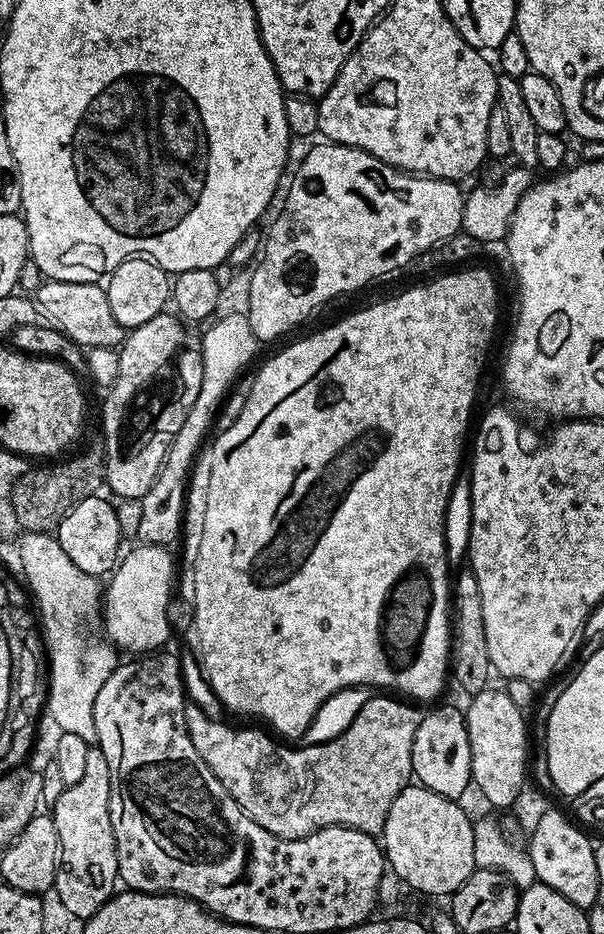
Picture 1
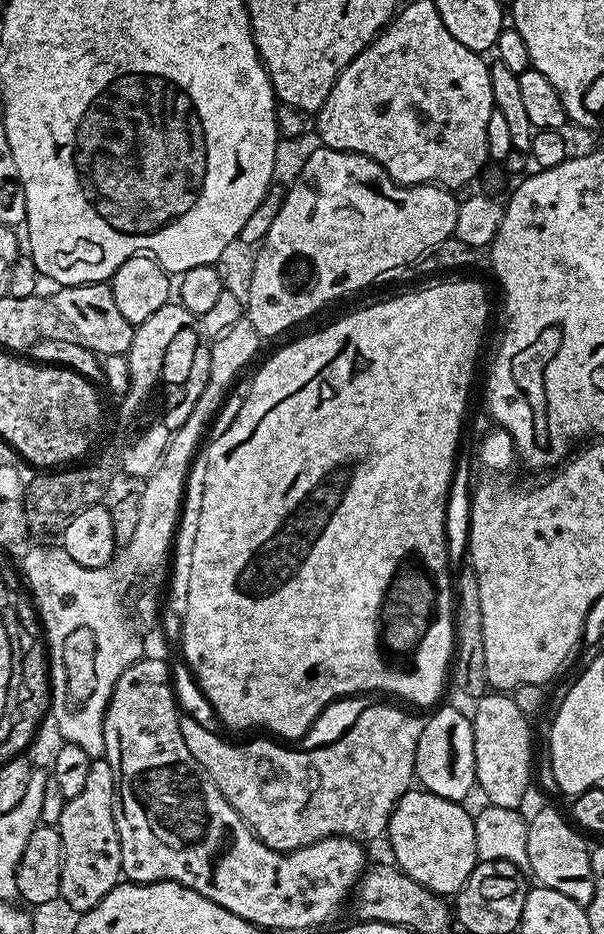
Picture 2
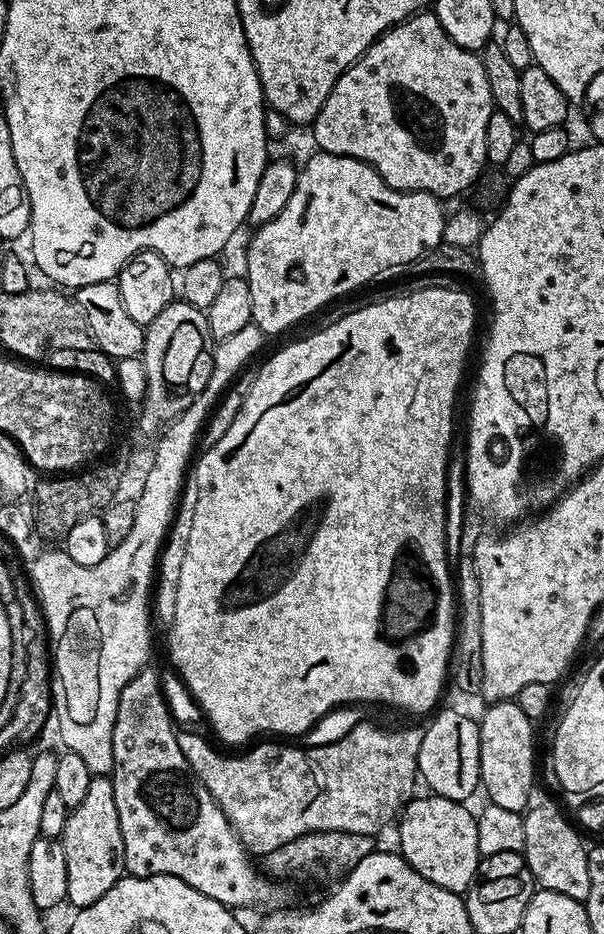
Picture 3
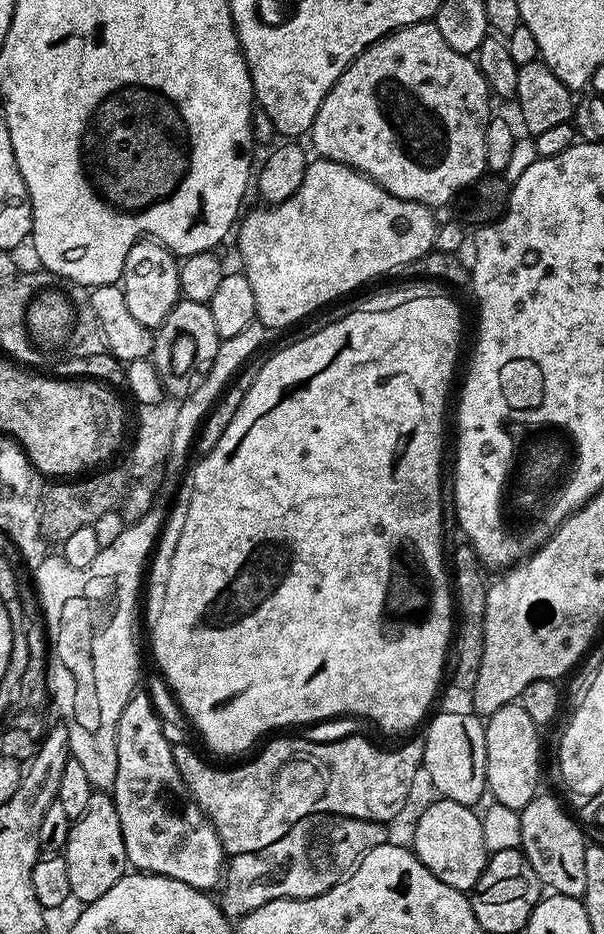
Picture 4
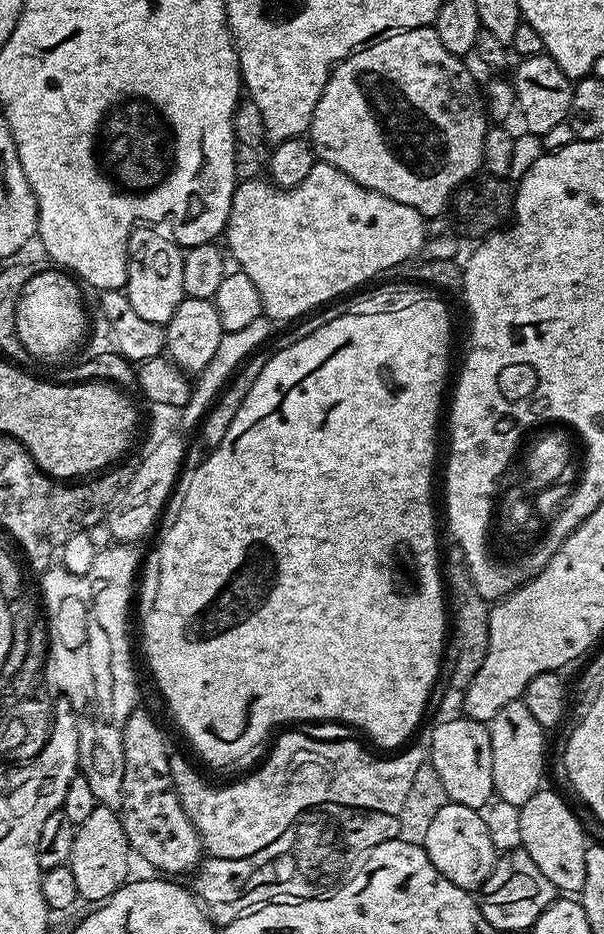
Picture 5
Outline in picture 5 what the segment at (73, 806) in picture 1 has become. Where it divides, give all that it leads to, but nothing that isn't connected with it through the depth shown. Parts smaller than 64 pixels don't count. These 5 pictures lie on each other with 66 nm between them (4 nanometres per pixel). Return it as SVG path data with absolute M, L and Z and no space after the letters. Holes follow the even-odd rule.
M97 806L86 817L86 822L75 825L75 829L74 846L70 850L70 858L68 859L67 866L73 872L78 897L81 901L96 900L92 902L103 902L109 900L126 883L130 876L130 873L128 873L130 849L128 847L128 839L126 838L126 830L122 830L119 811L115 808Z

